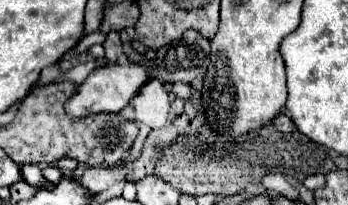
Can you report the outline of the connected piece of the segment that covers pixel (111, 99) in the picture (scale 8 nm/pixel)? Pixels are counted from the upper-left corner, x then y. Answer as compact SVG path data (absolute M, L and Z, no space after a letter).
M110 63L104 67L96 67L88 79L80 85L78 93L68 99L66 113L70 117L86 117L90 113L118 113L128 101L140 91L140 87L150 79L150 67L144 63Z

